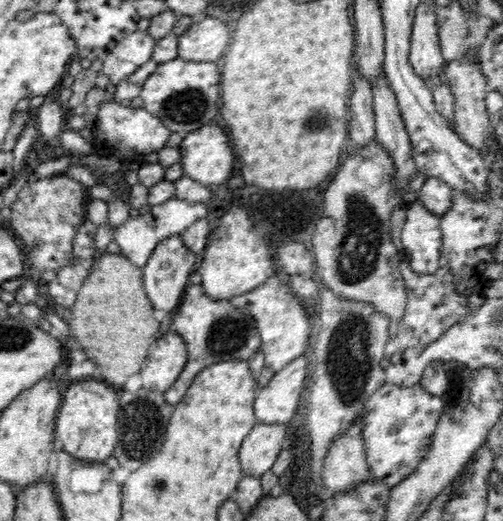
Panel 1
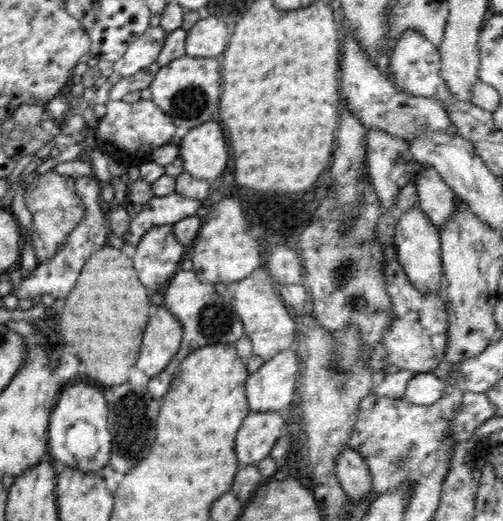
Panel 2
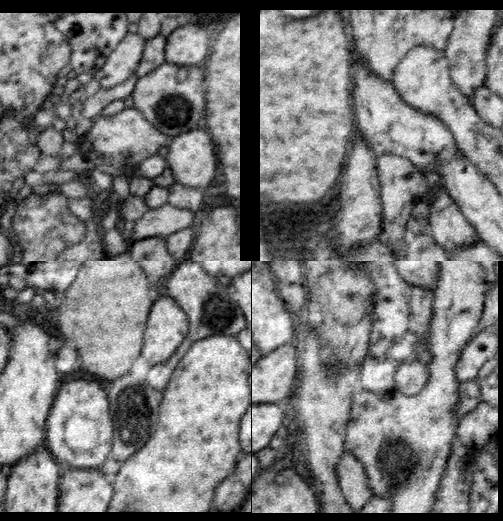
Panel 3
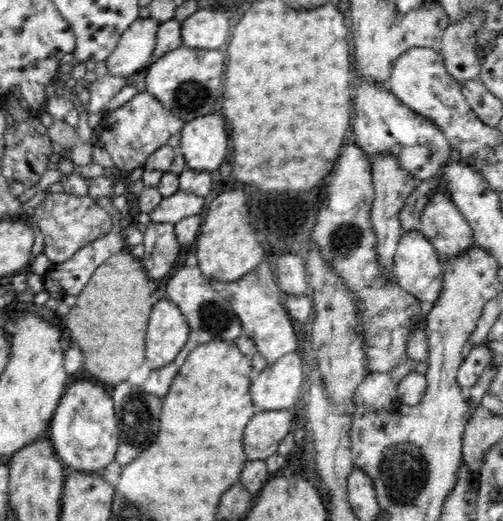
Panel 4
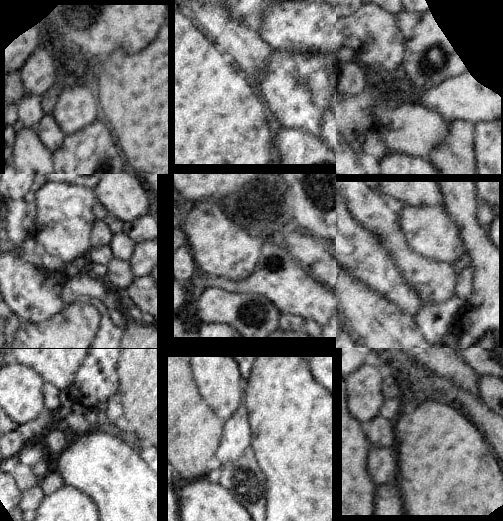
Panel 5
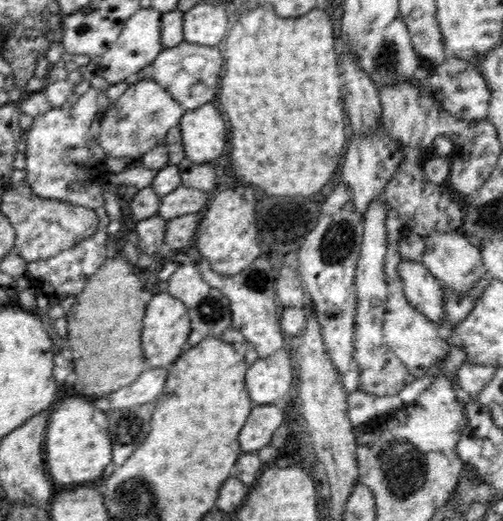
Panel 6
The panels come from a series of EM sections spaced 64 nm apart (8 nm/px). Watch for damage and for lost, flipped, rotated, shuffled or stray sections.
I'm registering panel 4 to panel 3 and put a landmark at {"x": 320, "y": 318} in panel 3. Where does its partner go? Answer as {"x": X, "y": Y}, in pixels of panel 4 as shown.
{"x": 326, "y": 327}

